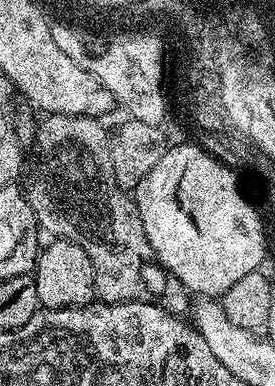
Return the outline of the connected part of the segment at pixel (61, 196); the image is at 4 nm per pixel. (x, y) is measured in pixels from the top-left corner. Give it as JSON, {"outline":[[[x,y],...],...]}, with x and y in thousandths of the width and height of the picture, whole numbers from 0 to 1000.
{"outline":[[[258,295],[167,298],[164,311],[135,332],[135,383],[149,396],[135,404],[135,459],[120,466],[120,490],[102,490],[105,528],[120,536],[120,560],[131,565],[145,598],[153,604],[182,601],[182,614],[215,622],[255,622],[273,627],[273,637],[302,637],[316,648],[316,668],[331,668],[331,689],[345,699],[345,767],[356,780],[385,788],[429,788],[433,782],[520,782],[524,777],[571,780],[585,795],[604,798],[611,808],[673,813],[695,798],[691,759],[669,746],[640,720],[600,697],[589,684],[575,684],[560,671],[549,637],[535,627],[535,596],[520,596],[520,565],[505,565],[495,516],[465,495],[436,487],[418,466],[418,448],[407,440],[404,389],[396,386],[400,334],[378,332],[371,313],[345,301],[262,301]]]}

